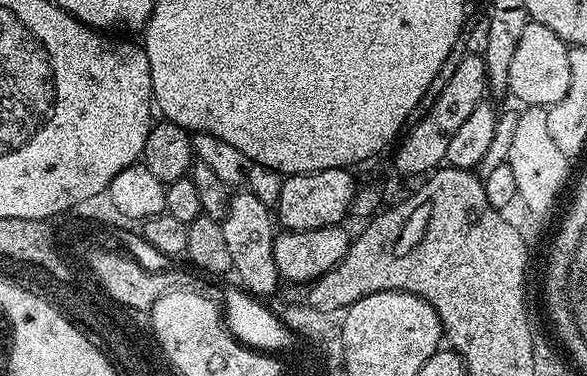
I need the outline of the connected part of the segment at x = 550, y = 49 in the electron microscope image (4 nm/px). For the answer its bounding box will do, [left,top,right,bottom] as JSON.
[507,21,569,107]

